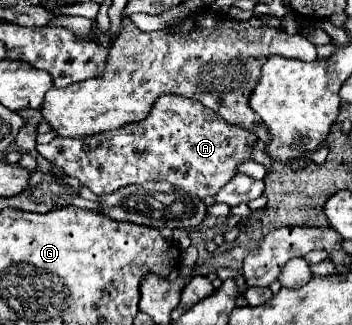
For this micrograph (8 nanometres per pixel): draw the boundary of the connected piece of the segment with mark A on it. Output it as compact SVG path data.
M161 95L155 101L155 107L151 107L147 119L141 119L139 123L127 123L115 131L103 131L87 137L55 137L51 143L37 145L35 149L43 159L61 169L65 175L79 179L95 195L111 193L131 183L167 181L175 189L187 191L191 197L207 199L215 197L217 191L235 175L237 165L249 159L253 141L255 135L241 127L223 123L223 119L219 119L215 111L207 111L203 103L195 103L195 99L183 99L183 95Z

